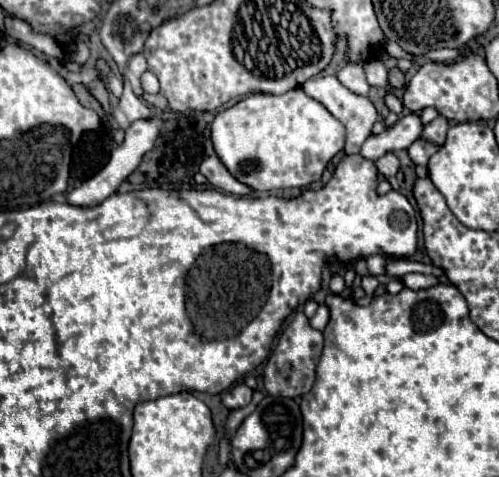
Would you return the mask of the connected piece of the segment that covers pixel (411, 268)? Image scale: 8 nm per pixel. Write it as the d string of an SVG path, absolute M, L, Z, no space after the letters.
M391 259L387 263L387 275L401 279L405 273L431 273L431 275L441 277L443 269L437 265L425 265L425 263L411 261L411 259Z

